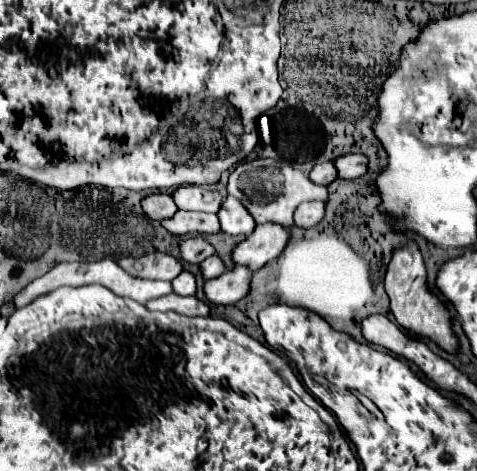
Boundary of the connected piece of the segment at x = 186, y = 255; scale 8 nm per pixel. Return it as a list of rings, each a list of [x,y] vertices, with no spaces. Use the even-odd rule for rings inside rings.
[[[188,238],[188,240],[180,242],[180,252],[182,252],[182,260],[192,262],[192,264],[200,264],[208,256],[212,256],[216,250],[204,238]]]

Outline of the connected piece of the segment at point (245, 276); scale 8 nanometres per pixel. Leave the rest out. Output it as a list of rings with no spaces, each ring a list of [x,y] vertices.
[[[236,266],[218,278],[206,280],[206,300],[212,304],[236,304],[250,294],[252,272],[248,266]]]

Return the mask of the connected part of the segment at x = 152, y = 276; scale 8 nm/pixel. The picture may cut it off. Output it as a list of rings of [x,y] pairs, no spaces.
[[[166,252],[146,254],[142,258],[122,258],[118,264],[132,276],[148,280],[174,280],[180,272],[184,272],[182,260]]]

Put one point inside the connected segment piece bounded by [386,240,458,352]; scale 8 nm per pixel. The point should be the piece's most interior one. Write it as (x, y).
(416, 309)

